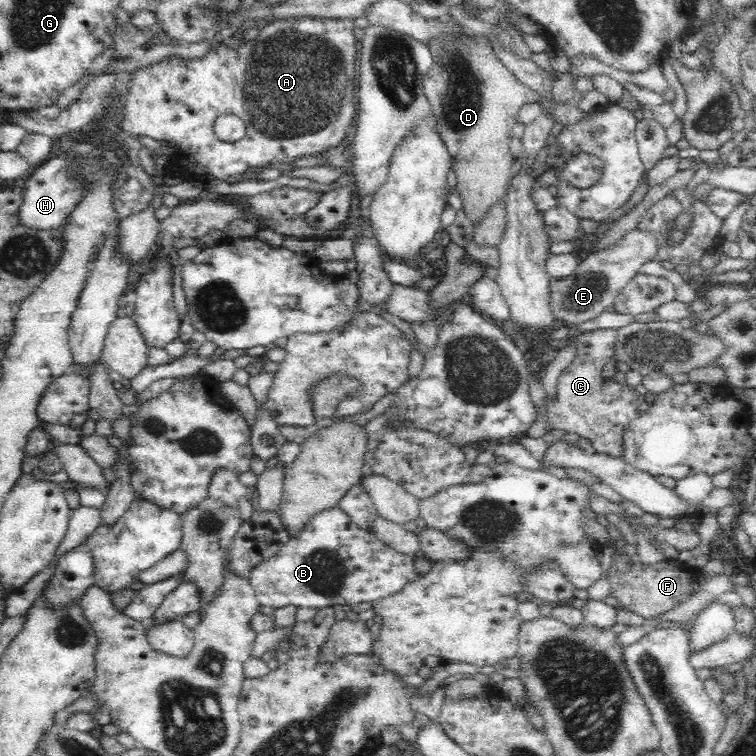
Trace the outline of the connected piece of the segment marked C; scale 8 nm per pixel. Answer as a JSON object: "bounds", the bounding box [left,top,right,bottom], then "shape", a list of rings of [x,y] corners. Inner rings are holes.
{"bounds":[548,328,650,457],"shape":[[[597,328],[580,332],[576,336],[578,356],[568,365],[558,378],[558,402],[548,404],[550,422],[554,428],[574,432],[580,438],[589,438],[598,453],[620,457],[623,454],[623,432],[628,423],[646,413],[650,404],[644,401],[644,396],[638,395],[635,389],[623,381],[618,383],[611,379],[607,383],[602,380],[602,370],[615,355],[615,342],[618,336],[617,328]]]}

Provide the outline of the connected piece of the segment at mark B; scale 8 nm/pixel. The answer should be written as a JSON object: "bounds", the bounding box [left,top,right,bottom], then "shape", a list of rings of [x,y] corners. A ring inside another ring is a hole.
{"bounds":[249,507,422,609],"shape":[[[339,507],[323,510],[312,517],[304,530],[290,538],[277,556],[258,563],[249,574],[249,584],[255,591],[256,599],[262,606],[274,609],[294,606],[298,608],[320,609],[327,607],[350,607],[360,603],[372,603],[388,595],[397,594],[402,588],[416,583],[422,578],[414,568],[415,558],[389,548],[370,532],[352,522]]]}

